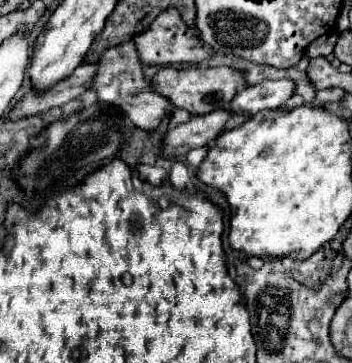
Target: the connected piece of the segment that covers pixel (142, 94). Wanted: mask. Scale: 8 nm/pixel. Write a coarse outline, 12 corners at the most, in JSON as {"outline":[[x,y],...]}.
{"outline":[[133,42],[101,54],[99,102],[155,130],[171,112],[145,80]]}

